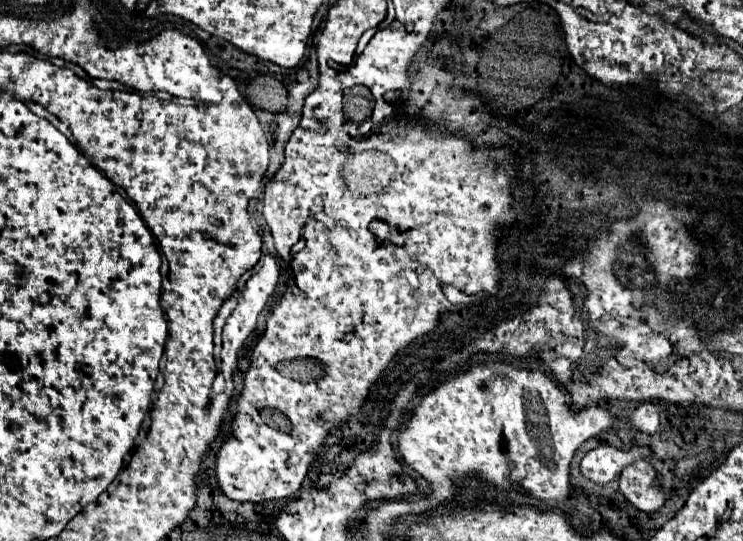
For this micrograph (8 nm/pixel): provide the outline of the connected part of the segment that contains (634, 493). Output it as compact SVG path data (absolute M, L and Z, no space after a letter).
M636 462L634 466L628 466L620 474L620 492L624 498L634 504L642 512L654 512L664 504L664 494L652 486L662 484L662 478L656 476L656 468L650 462Z

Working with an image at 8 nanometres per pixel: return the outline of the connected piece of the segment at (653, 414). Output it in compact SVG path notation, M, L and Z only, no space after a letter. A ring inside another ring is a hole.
M640 404L628 420L628 426L652 434L660 425L660 408L656 404Z

